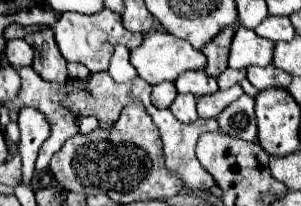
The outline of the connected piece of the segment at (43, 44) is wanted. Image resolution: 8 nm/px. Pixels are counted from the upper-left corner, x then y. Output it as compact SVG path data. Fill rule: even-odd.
M46 27L44 31L36 31L36 33L28 33L26 43L32 45L34 49L34 63L32 69L48 81L58 81L58 83L66 83L68 77L68 69L66 69L66 59L60 55L52 29Z

